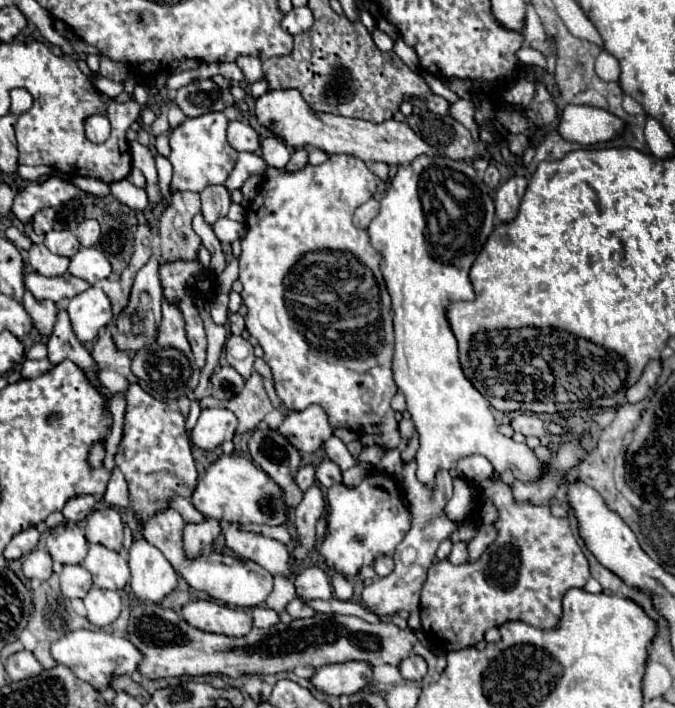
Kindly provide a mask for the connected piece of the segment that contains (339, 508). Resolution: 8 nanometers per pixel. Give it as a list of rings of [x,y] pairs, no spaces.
[[[379,472],[367,474],[363,482],[353,488],[335,484],[327,490],[327,504],[327,534],[319,554],[331,570],[345,578],[357,576],[363,566],[371,566],[381,554],[391,556],[395,546],[411,528],[409,508],[405,508],[405,500],[401,500],[397,482]]]

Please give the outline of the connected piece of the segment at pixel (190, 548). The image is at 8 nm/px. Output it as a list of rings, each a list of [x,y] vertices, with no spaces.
[[[205,518],[203,522],[189,522],[183,528],[183,542],[185,542],[185,552],[187,556],[195,556],[199,552],[211,550],[213,540],[219,536],[219,520]]]

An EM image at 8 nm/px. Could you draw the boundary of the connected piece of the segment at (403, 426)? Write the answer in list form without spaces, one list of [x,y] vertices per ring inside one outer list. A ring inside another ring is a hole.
[[[401,420],[401,422],[399,422],[399,432],[401,432],[401,444],[399,444],[397,448],[399,448],[399,450],[405,450],[409,438],[413,436],[413,422],[411,422],[411,420]]]

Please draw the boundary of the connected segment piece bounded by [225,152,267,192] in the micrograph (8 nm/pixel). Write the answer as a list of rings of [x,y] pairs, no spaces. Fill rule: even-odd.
[[[241,152],[233,172],[229,174],[229,180],[225,182],[225,188],[229,192],[233,192],[233,190],[239,190],[245,184],[245,180],[251,178],[251,176],[265,178],[265,168],[267,168],[267,162],[259,154]]]

